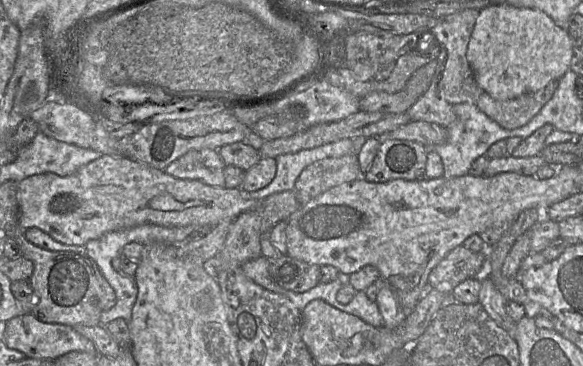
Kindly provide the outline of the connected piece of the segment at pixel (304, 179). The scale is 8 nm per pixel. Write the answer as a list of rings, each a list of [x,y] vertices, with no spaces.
[[[358,154],[329,157],[307,166],[295,183],[295,194],[300,205],[340,184],[364,179],[359,165]]]

